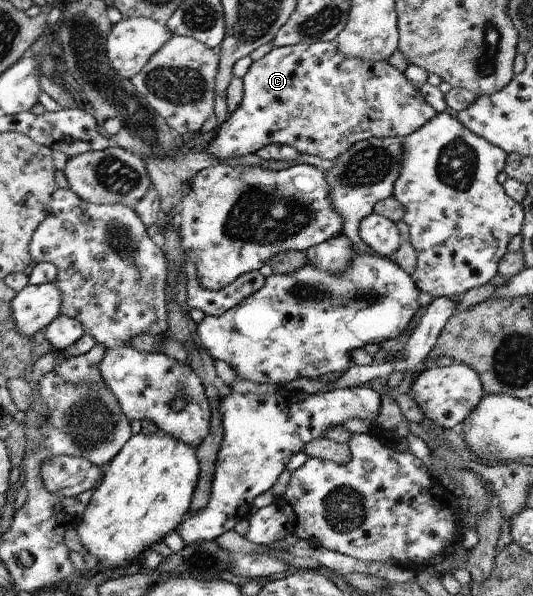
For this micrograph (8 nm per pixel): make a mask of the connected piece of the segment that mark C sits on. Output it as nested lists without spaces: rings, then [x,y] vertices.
[[[336,40],[273,47],[263,58],[252,62],[242,78],[242,85],[242,104],[218,125],[215,137],[208,145],[204,144],[202,152],[217,160],[247,156],[275,143],[293,146],[300,154],[333,160],[357,141],[366,141],[373,137],[406,137],[419,130],[438,113],[425,100],[420,89],[416,89],[404,73],[388,61],[371,62],[344,57],[337,52]]]

